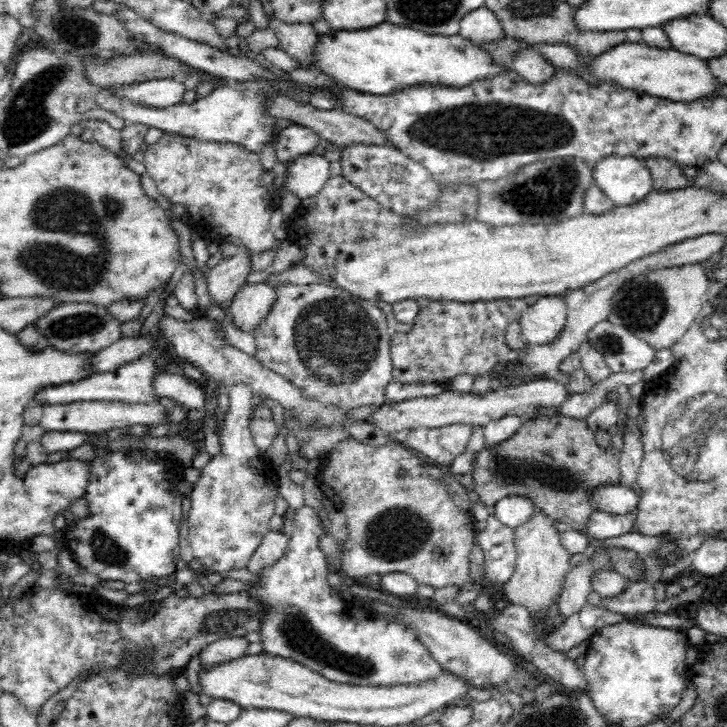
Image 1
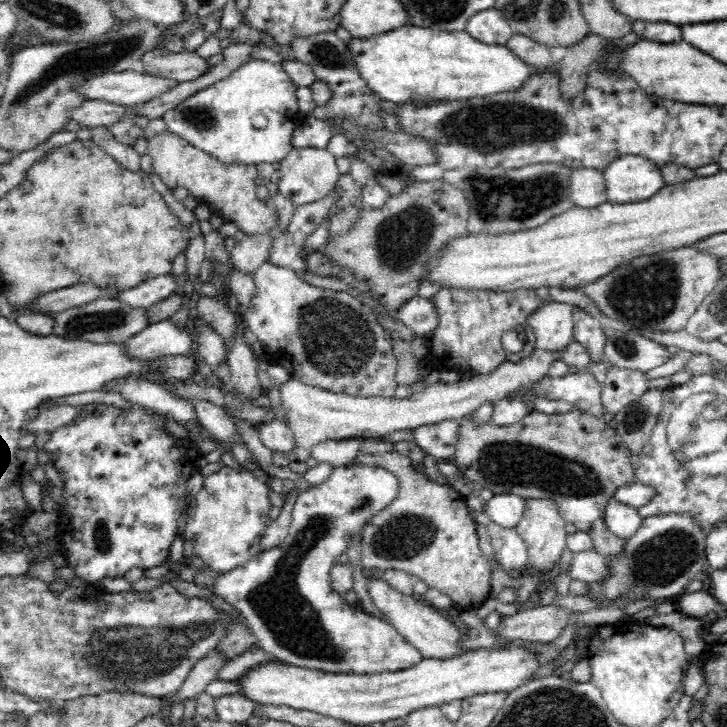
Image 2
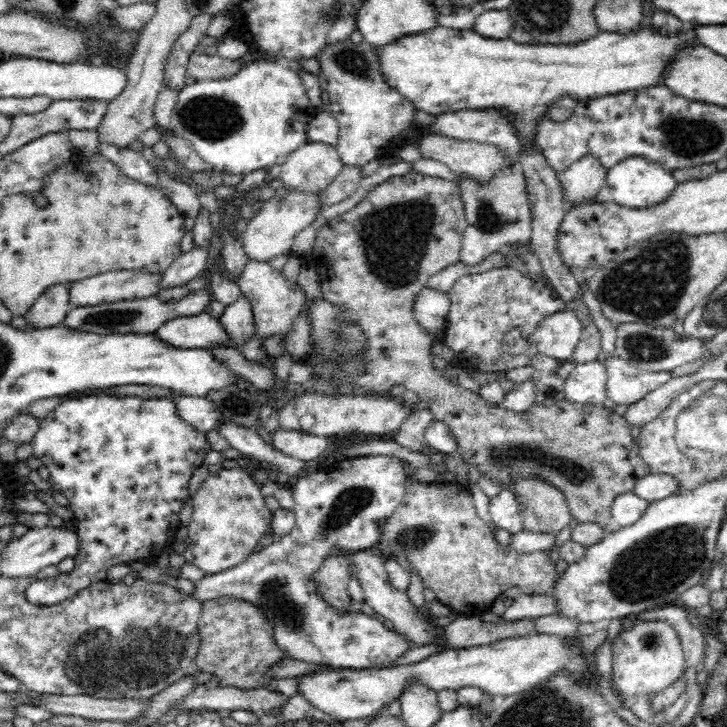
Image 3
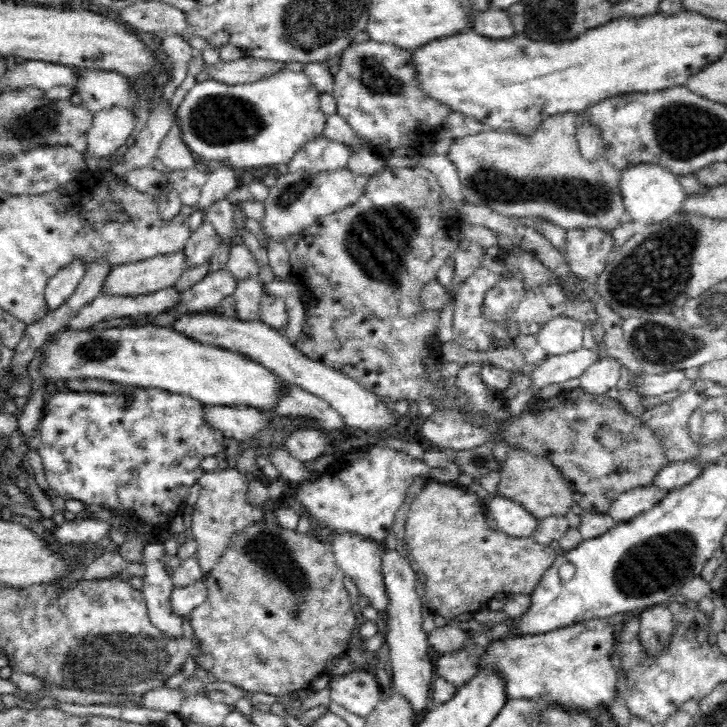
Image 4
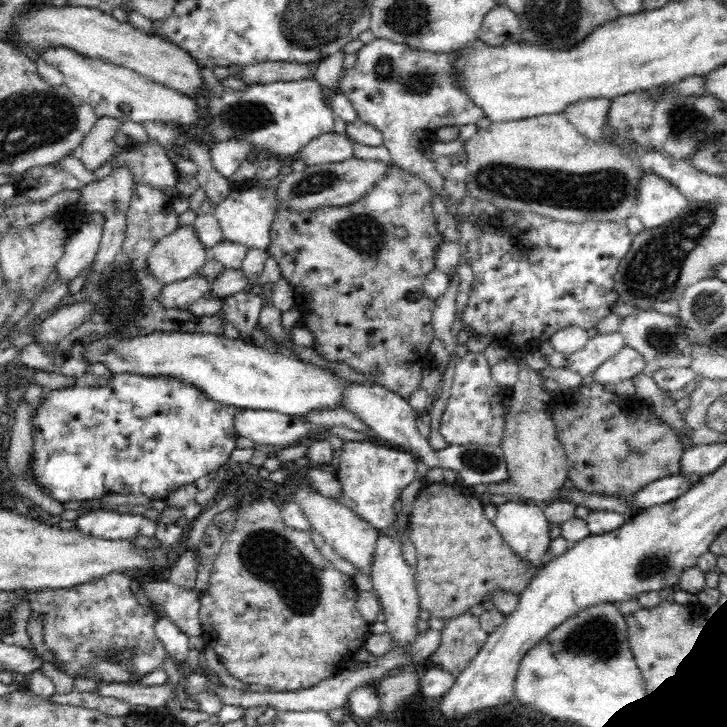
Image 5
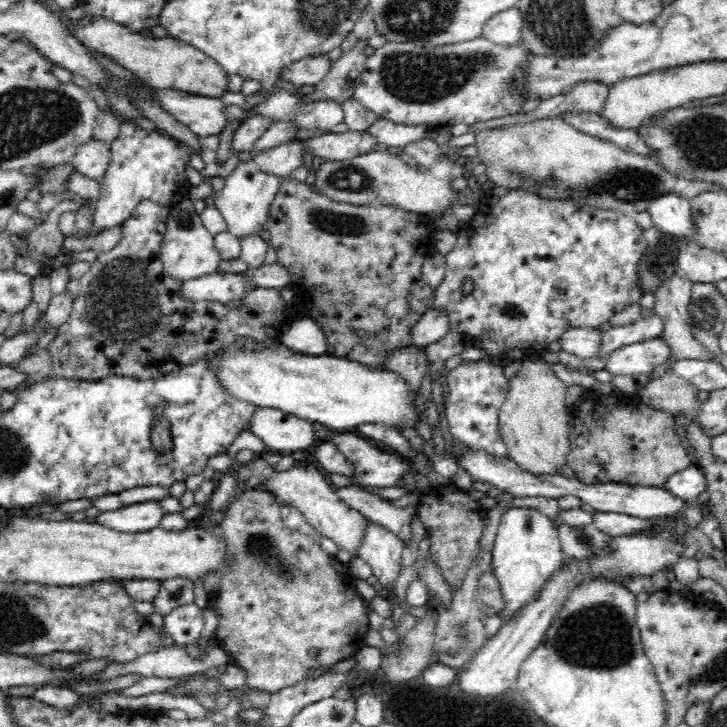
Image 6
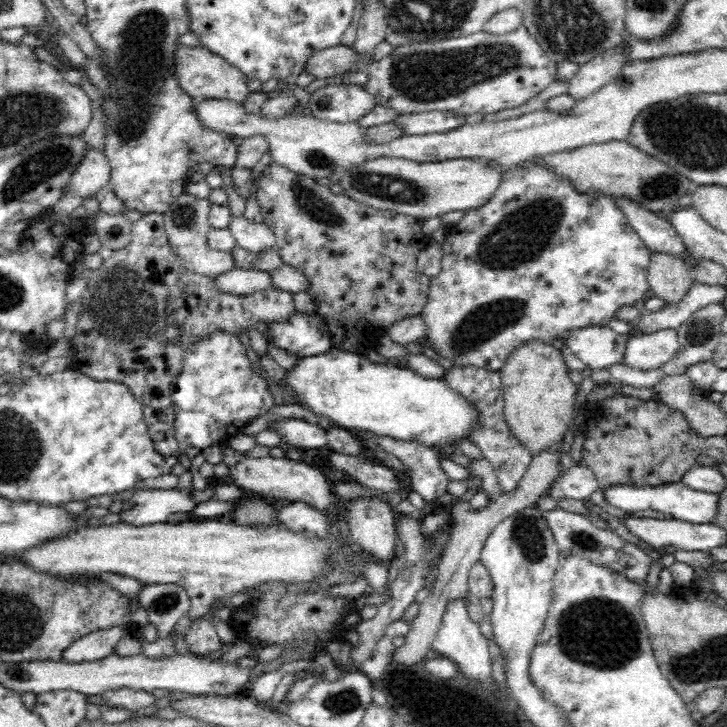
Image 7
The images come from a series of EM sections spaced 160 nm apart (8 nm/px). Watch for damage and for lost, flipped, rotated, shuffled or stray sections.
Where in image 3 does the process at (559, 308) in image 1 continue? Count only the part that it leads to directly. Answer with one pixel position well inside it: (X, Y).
(557, 336)

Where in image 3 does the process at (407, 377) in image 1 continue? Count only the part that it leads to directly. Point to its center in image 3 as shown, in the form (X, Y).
(484, 305)

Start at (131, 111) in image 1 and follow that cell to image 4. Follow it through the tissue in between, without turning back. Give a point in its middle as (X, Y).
(251, 126)

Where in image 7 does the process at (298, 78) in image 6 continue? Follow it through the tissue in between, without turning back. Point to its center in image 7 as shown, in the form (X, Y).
(335, 61)

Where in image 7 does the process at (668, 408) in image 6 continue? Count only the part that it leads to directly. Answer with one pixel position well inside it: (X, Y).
(676, 391)

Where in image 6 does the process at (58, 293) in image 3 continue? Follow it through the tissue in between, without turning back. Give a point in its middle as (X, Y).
(143, 166)

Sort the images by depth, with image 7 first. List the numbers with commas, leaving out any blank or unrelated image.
7, 6, 5, 4, 3, 2, 1

